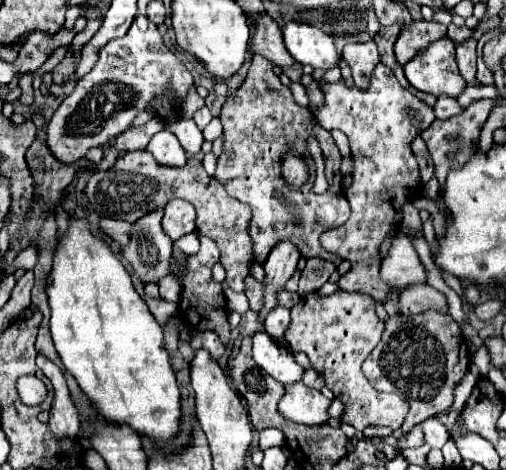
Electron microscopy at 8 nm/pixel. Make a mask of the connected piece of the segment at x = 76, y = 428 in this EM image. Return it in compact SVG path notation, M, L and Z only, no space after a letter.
M38 354L36 364L50 378L54 392L56 392L54 404L50 408L50 422L48 422L50 432L60 440L66 440L66 438L76 440L78 432L80 432L80 418L78 418L78 410L70 398L62 370L44 354Z

